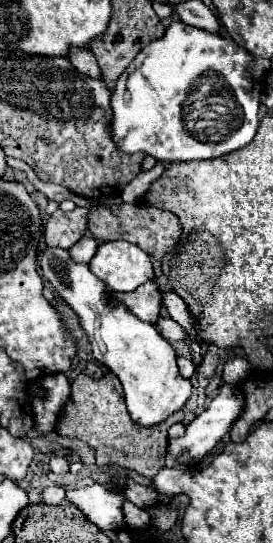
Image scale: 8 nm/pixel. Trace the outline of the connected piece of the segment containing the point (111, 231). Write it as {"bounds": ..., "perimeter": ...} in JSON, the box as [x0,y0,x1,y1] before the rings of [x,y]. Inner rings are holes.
{"bounds":[88,201,182,259],"perimeter":[[[136,201],[132,205],[122,203],[112,209],[106,209],[102,205],[92,207],[88,229],[100,243],[110,239],[126,239],[128,243],[142,247],[154,259],[162,259],[162,255],[174,247],[174,243],[182,233],[182,227],[178,223],[178,217],[174,217],[174,213],[166,213],[162,209],[150,209],[148,205],[142,205],[142,201]]]}

